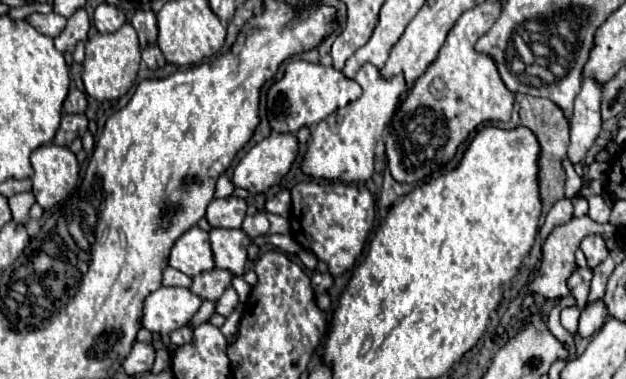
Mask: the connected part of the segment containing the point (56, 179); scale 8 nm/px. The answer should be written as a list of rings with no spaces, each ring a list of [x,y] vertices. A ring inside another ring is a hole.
[[[46,144],[32,152],[32,184],[36,202],[49,210],[65,200],[78,185],[80,165],[66,146]]]

